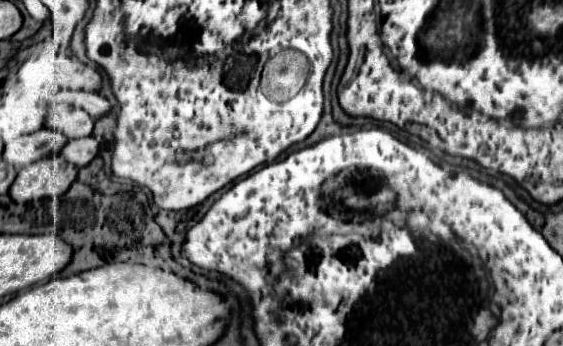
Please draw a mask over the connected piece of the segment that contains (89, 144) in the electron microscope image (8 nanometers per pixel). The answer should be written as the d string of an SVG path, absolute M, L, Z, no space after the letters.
M93 136L71 140L65 146L65 158L67 158L67 162L71 162L71 164L75 164L79 168L87 166L97 154L99 154L99 142Z

